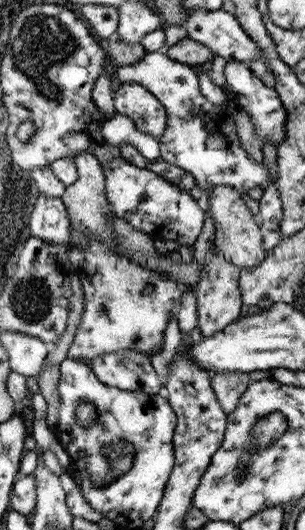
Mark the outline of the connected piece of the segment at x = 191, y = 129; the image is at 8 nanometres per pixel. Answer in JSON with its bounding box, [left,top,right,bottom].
[107,50,283,233]

